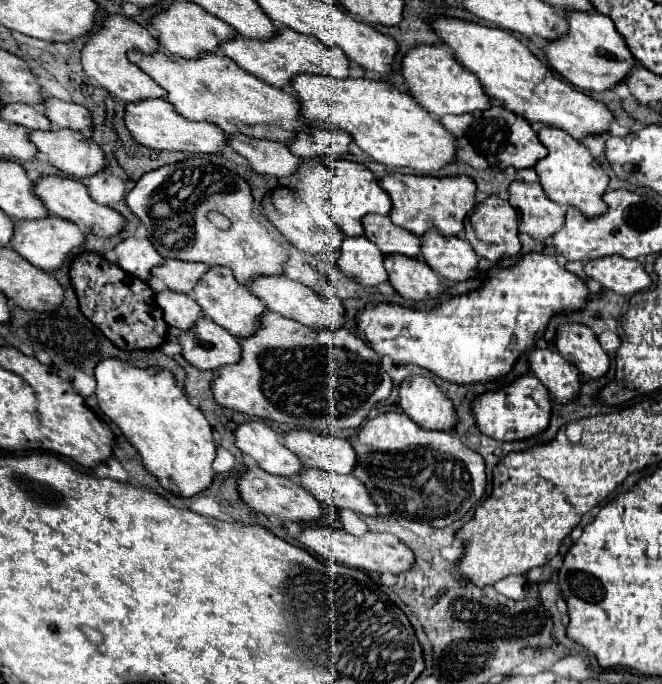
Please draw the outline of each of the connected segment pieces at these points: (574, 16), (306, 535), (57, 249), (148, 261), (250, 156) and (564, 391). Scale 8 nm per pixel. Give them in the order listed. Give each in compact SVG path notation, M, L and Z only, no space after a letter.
M563 11L563 15L567 19L567 33L555 41L547 41L547 63L569 83L587 91L605 91L623 81L629 69L635 65L635 59L629 53L623 37L615 31L613 21L597 11Z
M307 525L299 535L297 535L299 543L313 549L315 553L345 563L353 569L359 571L367 571L367 573L393 573L399 575L407 569L413 567L413 551L409 547L405 547L395 535L391 533L373 533L367 531L361 537L355 537L351 533L347 533L345 529L335 529L335 527L319 527L319 525Z
M47 215L43 219L25 219L25 221L17 221L15 223L15 235L11 239L11 249L15 249L23 259L27 259L29 263L33 263L35 267L43 269L43 271L55 271L61 267L61 263L71 257L73 253L77 253L75 249L79 249L79 245L85 241L83 231L61 217L55 215Z
M127 237L115 245L115 255L119 257L119 267L143 281L149 281L151 269L163 263L163 257L155 251L149 239Z
M231 135L227 139L227 145L237 151L241 157L249 161L255 173L259 175L275 175L275 177L287 177L297 171L297 165L301 163L299 157L295 157L285 143L275 143L267 139L255 139L255 137L243 137L243 135Z
M549 347L531 351L529 369L559 403L567 403L579 391L579 371Z

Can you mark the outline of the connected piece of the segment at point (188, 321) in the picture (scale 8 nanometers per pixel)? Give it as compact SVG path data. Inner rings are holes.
M161 291L155 295L157 305L163 309L163 319L169 327L189 329L199 315L203 315L201 307L195 303L191 295L175 293L175 291Z

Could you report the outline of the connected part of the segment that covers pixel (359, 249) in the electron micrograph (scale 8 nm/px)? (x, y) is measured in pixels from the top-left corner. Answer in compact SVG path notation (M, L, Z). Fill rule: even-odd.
M345 237L339 255L339 269L363 283L363 285L377 285L387 281L387 271L383 267L383 253L371 243L367 237Z

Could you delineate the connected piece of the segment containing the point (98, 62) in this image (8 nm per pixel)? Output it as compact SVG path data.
M107 15L101 29L97 33L93 33L91 39L81 49L83 71L89 77L93 77L101 87L105 87L113 97L117 97L125 103L165 97L165 91L145 71L141 71L137 65L129 63L129 59L127 59L129 49L153 53L153 51L157 51L157 41L145 27L135 23L133 19L127 19L123 15Z

